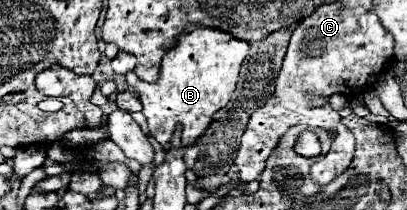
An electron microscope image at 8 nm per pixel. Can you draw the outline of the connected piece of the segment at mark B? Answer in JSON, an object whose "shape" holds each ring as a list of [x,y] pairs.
{"shape":[[[199,27],[187,35],[181,35],[177,39],[177,45],[167,51],[157,83],[145,83],[135,77],[133,71],[125,75],[129,89],[135,91],[143,103],[141,111],[147,117],[149,133],[159,141],[165,151],[169,149],[169,141],[177,125],[183,127],[183,145],[193,145],[211,125],[213,115],[231,101],[241,63],[247,57],[247,49],[247,41],[235,39],[219,29]]]}

